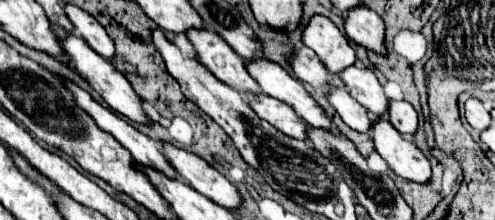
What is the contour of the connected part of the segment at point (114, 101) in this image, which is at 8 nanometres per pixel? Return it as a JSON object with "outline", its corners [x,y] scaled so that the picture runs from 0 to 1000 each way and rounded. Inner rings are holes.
{"outline":[[[137,155],[133,173],[121,173],[125,182],[125,209],[129,209],[129,236],[137,245],[141,264],[141,300],[222,473],[222,491],[246,527],[255,527],[259,545],[275,555],[275,564],[295,564],[303,573],[307,545],[303,527],[291,509],[287,491],[287,445],[271,418],[271,400],[263,391],[263,373],[251,355],[251,336],[242,336],[218,273],[206,273],[206,255],[198,255],[166,173],[154,173],[149,155]]]}

